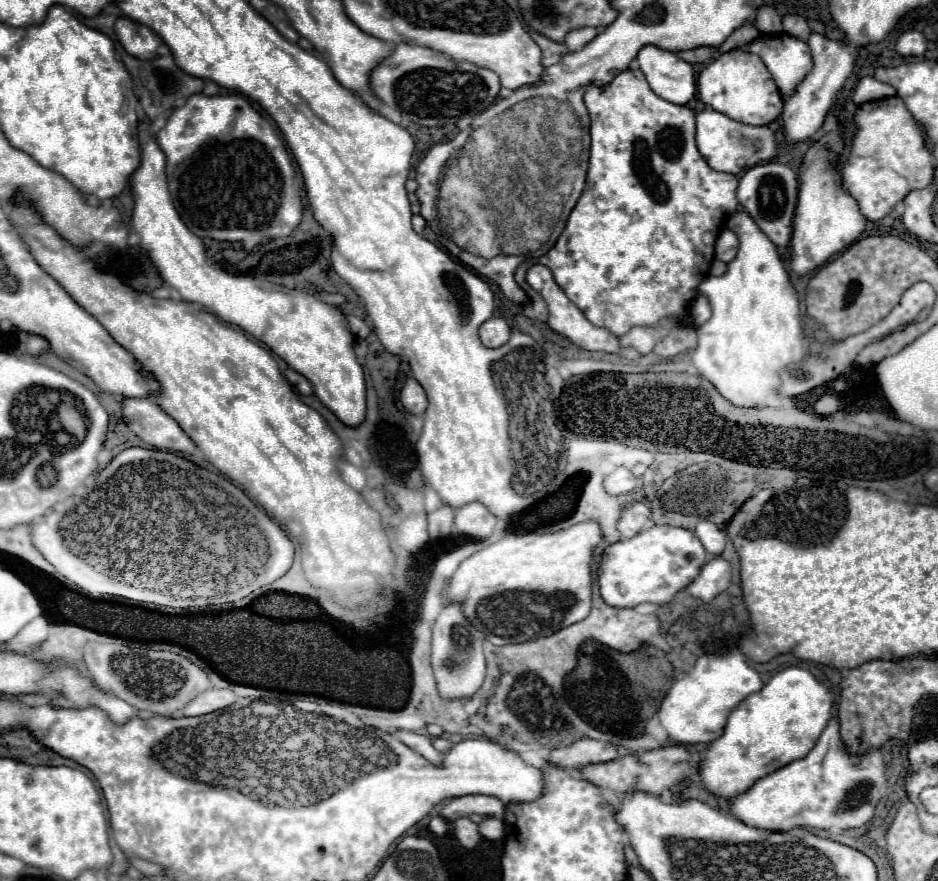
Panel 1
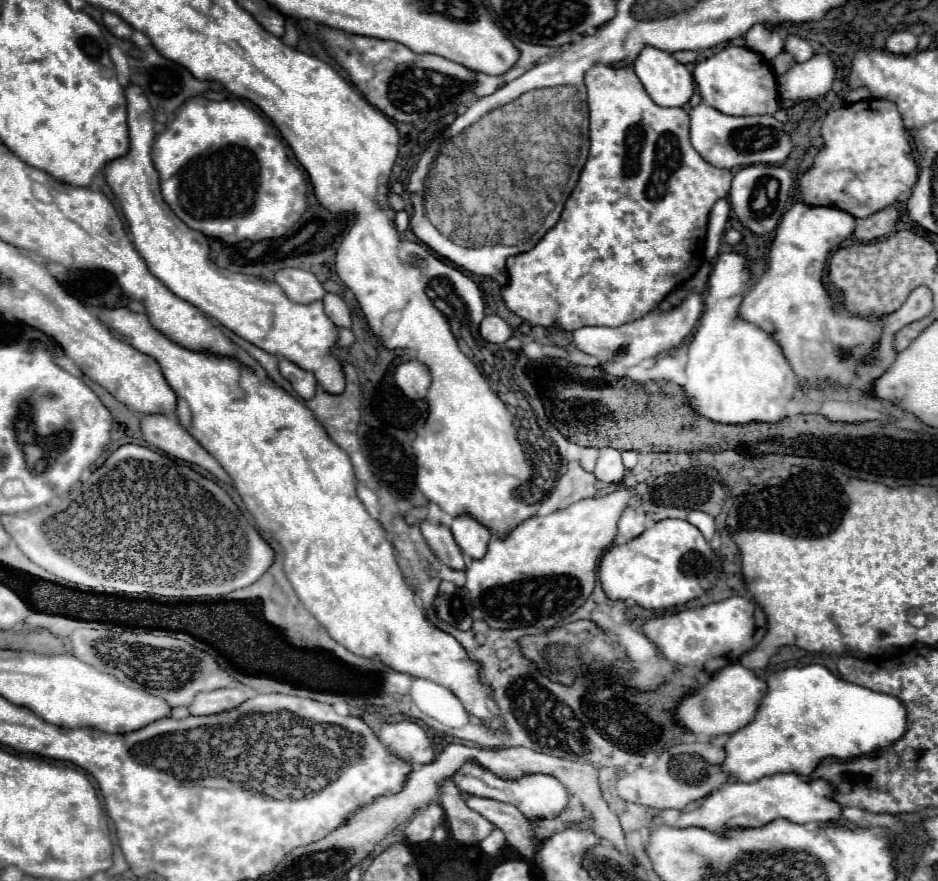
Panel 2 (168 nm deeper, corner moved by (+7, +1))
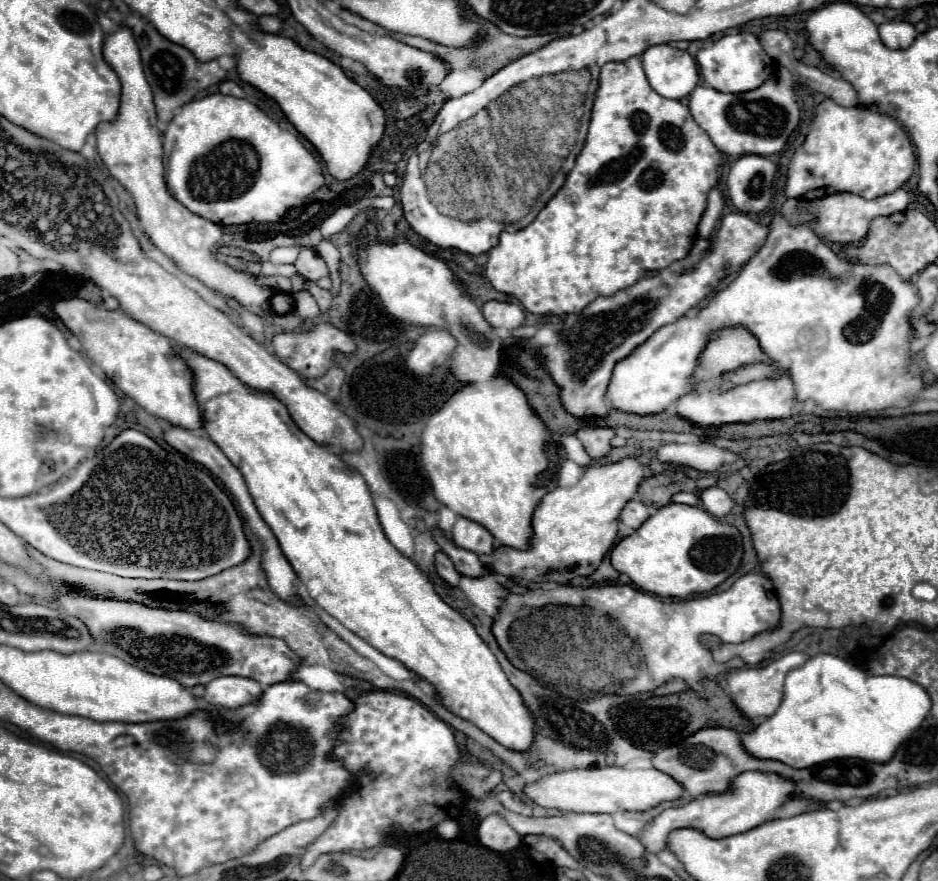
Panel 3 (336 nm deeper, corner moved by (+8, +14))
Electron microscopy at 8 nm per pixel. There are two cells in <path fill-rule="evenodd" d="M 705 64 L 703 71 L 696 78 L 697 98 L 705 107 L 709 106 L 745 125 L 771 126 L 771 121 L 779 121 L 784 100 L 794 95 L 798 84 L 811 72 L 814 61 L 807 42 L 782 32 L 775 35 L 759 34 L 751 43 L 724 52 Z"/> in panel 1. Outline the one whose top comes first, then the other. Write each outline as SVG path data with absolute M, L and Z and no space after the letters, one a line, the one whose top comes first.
M783 32L759 34L751 43L740 46L739 50L758 55L763 60L782 100L794 95L798 84L811 72L814 64L809 44Z
M735 48L705 64L696 78L697 98L705 107L709 106L745 125L771 126L771 121L779 121L784 100L767 66L758 55Z

